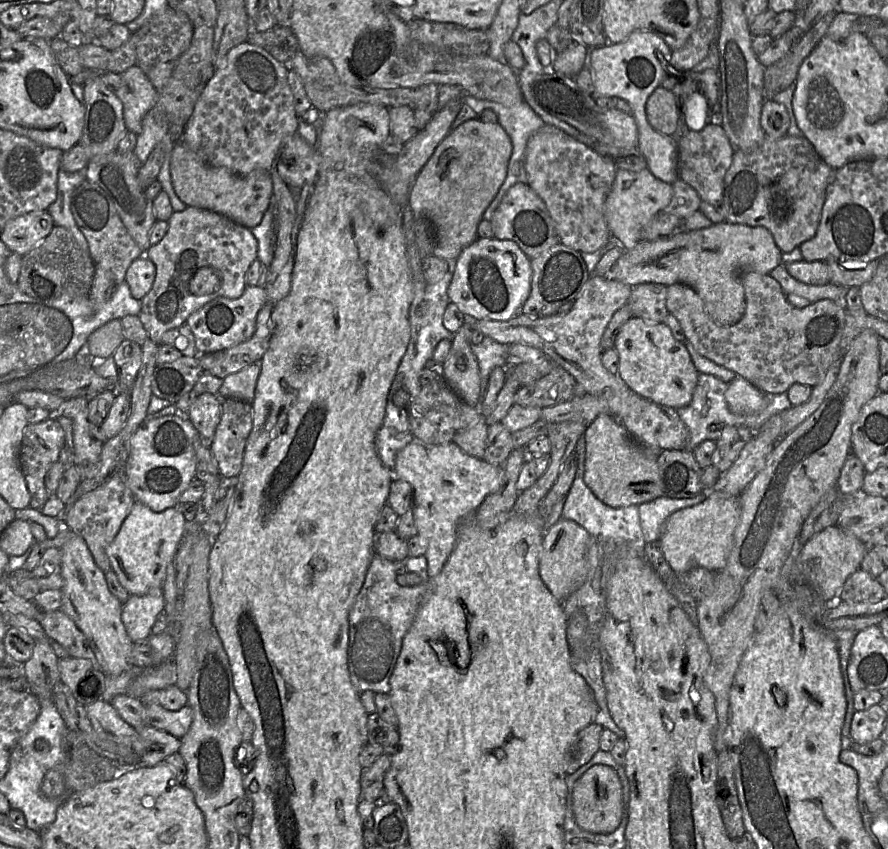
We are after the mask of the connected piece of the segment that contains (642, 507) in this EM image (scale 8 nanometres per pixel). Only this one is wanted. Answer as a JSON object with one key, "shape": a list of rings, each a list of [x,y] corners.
{"shape":[[[704,491],[693,498],[656,498],[638,505],[640,525],[645,544],[659,540],[667,518],[674,512],[695,506],[703,502],[709,491]]]}

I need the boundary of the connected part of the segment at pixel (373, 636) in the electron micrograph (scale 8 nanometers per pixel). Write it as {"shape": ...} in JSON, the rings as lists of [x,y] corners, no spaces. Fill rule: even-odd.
{"shape":[[[375,554],[367,570],[363,586],[349,613],[348,671],[355,690],[361,694],[365,691],[389,693],[390,677],[399,657],[402,642],[409,631],[419,606],[428,589],[429,575],[426,556],[409,556],[404,560],[393,561]],[[406,569],[420,575],[422,582],[417,586],[401,586],[397,583],[397,571]]]}

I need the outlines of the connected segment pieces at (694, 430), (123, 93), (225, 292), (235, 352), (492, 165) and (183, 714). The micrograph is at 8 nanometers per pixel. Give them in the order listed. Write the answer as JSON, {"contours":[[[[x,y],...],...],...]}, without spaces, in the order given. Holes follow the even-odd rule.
{"contours":[[[[699,373],[697,385],[689,405],[677,409],[677,414],[688,430],[688,440],[684,450],[693,451],[701,442],[712,440],[717,442],[721,430],[725,426],[743,426],[751,431],[758,431],[763,424],[774,415],[792,408],[787,393],[769,395],[766,408],[752,415],[737,415],[732,413],[725,400],[725,391],[729,383],[725,383],[712,375]]],[[[137,65],[120,76],[121,84],[114,92],[123,104],[124,123],[128,131],[139,134],[145,115],[157,103],[158,91]]],[[[188,206],[181,212],[174,211],[167,222],[169,227],[163,239],[150,246],[144,254],[154,263],[156,276],[151,290],[141,299],[141,309],[138,314],[148,338],[158,345],[165,345],[162,344],[161,339],[166,331],[184,325],[193,312],[210,301],[218,297],[239,298],[246,287],[245,274],[257,258],[258,248],[257,240],[249,228],[213,211]],[[202,267],[212,267],[217,271],[220,277],[220,286],[211,294],[195,296],[189,291],[189,282],[196,271]]],[[[266,302],[260,309],[256,317],[256,330],[248,340],[214,353],[199,354],[198,359],[204,372],[223,380],[251,364],[259,363],[273,334],[272,309],[273,304],[270,302]]],[[[476,118],[450,131],[415,178],[409,194],[409,207],[414,218],[423,217],[433,224],[436,234],[433,255],[448,261],[450,271],[461,252],[478,238],[478,224],[507,176],[511,154],[512,143],[504,128],[498,123],[484,123]]],[[[158,704],[144,705],[146,724],[181,739],[193,721],[193,709],[187,704],[177,711],[170,711]]]]}

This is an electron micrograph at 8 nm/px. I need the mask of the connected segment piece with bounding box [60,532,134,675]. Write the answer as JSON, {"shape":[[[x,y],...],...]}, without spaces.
{"shape":[[[72,532],[60,550],[63,578],[60,610],[68,615],[85,635],[100,669],[106,675],[119,675],[133,669],[130,654],[134,642],[128,636],[121,619],[123,604],[109,591],[105,574],[96,565],[85,540]]]}

